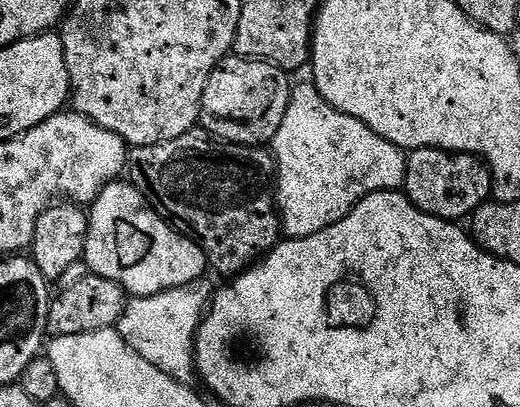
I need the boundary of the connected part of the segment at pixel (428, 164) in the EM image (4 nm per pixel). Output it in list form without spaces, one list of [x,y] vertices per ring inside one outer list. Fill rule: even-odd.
[[[414,149],[408,154],[405,163],[405,183],[403,192],[409,202],[424,213],[433,217],[441,217],[445,221],[460,222],[460,217],[468,218],[477,212],[480,205],[490,200],[493,192],[493,177],[489,173],[489,166],[480,157],[473,157],[470,153],[448,153],[446,149]]]

